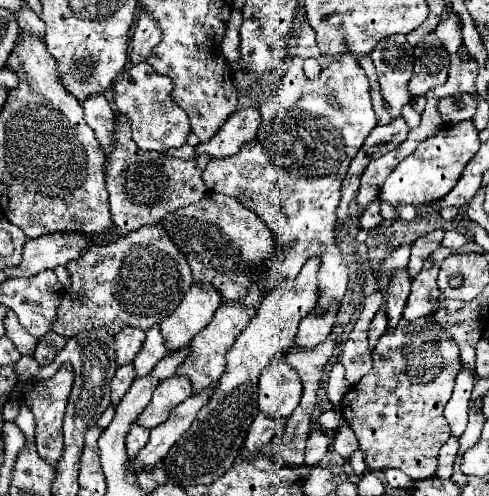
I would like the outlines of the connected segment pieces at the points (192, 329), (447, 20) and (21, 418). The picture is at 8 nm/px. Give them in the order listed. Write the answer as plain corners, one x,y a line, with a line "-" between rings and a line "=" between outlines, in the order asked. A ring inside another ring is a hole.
192,284
172,316
162,320
162,336
170,352
186,348
190,340
212,320
222,296
210,284
=
446,10
444,12
442,22
434,30
434,34
442,40
442,44
446,46
446,50
450,54
456,54
460,50
460,46
464,44
464,38
462,38
462,20
460,20
460,16
454,10
=
24,404
20,406
20,412
16,416
16,426
24,432
26,436
26,444
34,444
34,416
30,412
30,408
26,408

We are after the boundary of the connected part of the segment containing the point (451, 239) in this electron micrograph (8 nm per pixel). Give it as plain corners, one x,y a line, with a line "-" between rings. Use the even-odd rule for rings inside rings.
450,230
450,232
446,232
446,234
444,234
444,246
446,246
446,248
458,250
458,248
462,248
466,242
468,242
468,238
466,238
462,232

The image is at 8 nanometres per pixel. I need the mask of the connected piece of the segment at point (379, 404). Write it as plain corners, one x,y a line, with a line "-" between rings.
406,320
398,322
398,328
388,328
378,344
372,348
372,370
350,388
340,410
344,420
354,430
360,450
366,454
366,466
370,470
398,468
412,480
430,478
436,474
438,450
450,438
450,426
444,418
444,406
450,400
456,374
460,372
460,348
450,334
438,326
438,352
442,352
442,368
430,376
430,380
418,380
406,372
406,352
402,352
402,340
406,340

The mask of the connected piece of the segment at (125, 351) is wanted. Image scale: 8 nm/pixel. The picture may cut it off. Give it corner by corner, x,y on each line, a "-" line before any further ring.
124,328
120,330
116,336
116,362
118,366
130,364
130,360
134,360
134,356
142,350
142,340
146,338
146,334
140,328

